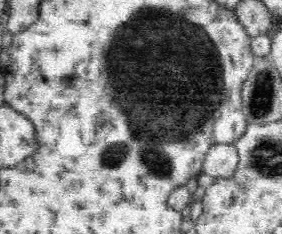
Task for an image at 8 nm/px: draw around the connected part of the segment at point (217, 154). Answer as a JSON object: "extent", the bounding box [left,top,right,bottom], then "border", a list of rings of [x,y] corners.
{"extent":[202,145,240,177],"border":[[[213,145],[205,155],[202,172],[216,177],[230,177],[236,170],[240,158],[237,147],[233,145]]]}

